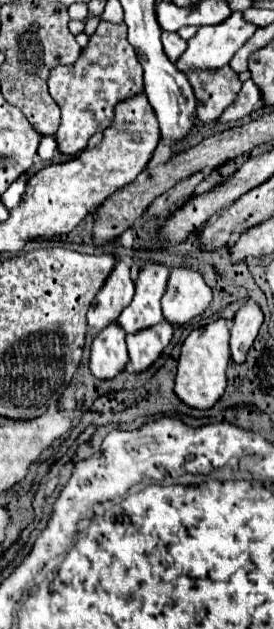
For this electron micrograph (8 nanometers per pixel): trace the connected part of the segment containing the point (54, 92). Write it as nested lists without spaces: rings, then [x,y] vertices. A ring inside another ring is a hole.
[[[100,21],[96,33],[88,41],[88,51],[84,47],[76,63],[58,65],[50,71],[48,89],[62,111],[60,127],[56,131],[58,149],[66,155],[80,153],[96,131],[110,127],[118,103],[144,93],[142,65],[126,39],[126,25]]]

